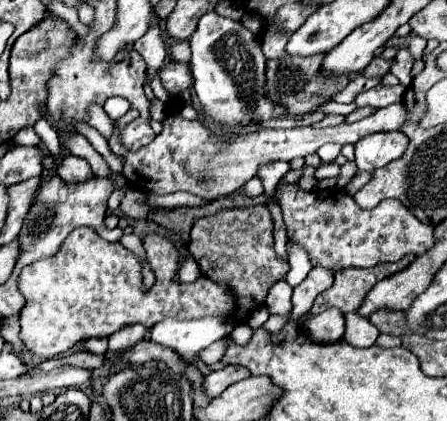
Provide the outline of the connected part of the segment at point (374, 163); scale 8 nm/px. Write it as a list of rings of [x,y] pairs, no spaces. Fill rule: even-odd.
[[[378,132],[360,138],[356,142],[356,166],[358,170],[376,170],[388,162],[400,158],[408,148],[408,136],[402,132]]]

